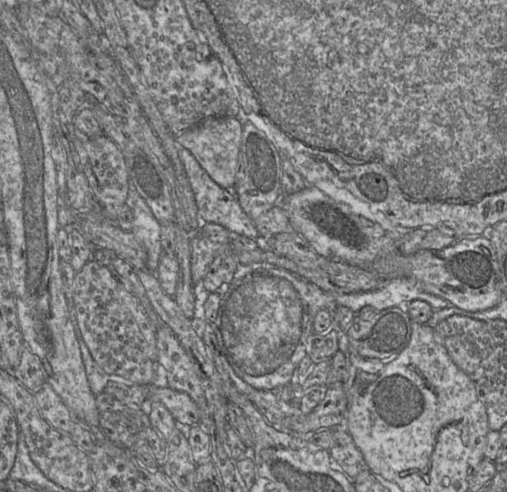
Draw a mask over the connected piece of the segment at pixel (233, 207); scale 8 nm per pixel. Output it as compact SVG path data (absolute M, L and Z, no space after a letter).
M179 148L179 158L191 184L202 223L215 223L226 228L232 235L242 235L260 240L253 220L243 211L233 191L219 186L201 167L195 157L185 148Z

